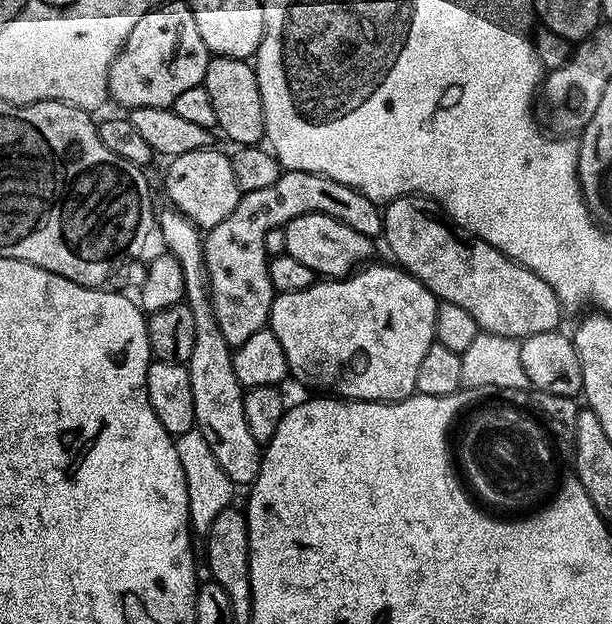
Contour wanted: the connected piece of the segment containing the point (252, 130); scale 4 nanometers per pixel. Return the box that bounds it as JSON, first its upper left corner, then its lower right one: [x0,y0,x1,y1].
[202,57,265,145]

